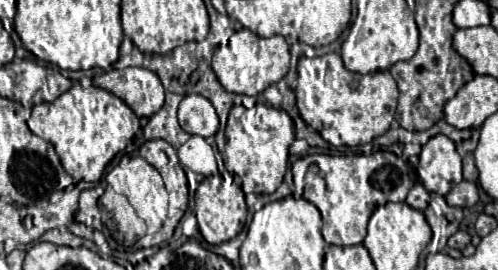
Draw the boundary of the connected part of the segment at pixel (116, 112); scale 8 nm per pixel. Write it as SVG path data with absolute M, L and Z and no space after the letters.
M83 77L62 93L52 103L34 105L28 127L34 135L50 141L66 169L66 173L78 181L100 181L106 165L120 153L140 129L139 118L134 111L114 93L94 87L92 80Z

